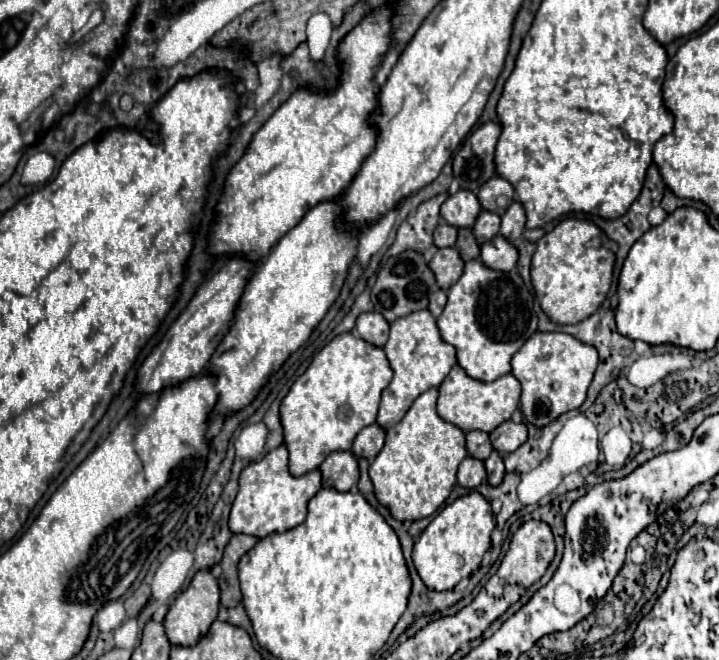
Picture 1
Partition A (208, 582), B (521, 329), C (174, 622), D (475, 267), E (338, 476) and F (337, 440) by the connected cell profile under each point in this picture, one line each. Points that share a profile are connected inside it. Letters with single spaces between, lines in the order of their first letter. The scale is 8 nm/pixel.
A C
B D
E
F

